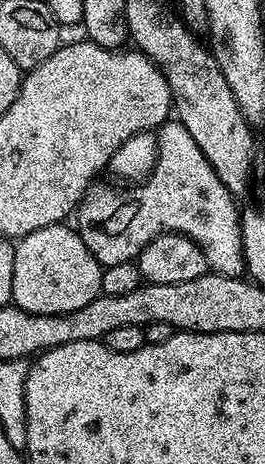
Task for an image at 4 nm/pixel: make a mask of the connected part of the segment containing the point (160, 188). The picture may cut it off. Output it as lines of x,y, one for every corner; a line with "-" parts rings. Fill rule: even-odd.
169,120
159,127
158,158
153,172
139,184
128,184
125,190
115,190
112,186
93,184
88,187
83,202
78,207
80,239
90,248
90,252
100,261
101,267
113,266
139,259
140,253
160,234
185,234
202,252
208,261
211,273
245,277
244,253
242,252
242,228
240,227
241,207
236,207
237,199
218,180
218,172
210,168
210,160
202,156
202,148
198,148
194,136
186,132
179,120

